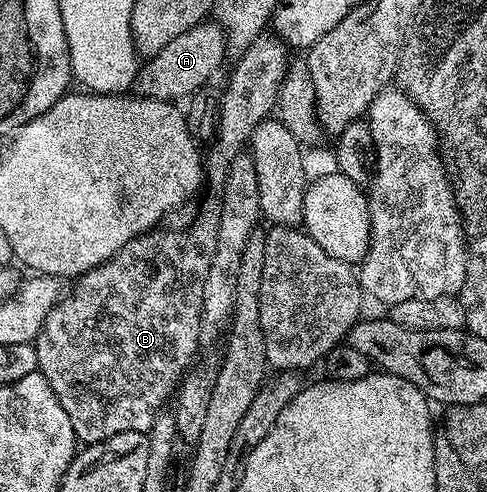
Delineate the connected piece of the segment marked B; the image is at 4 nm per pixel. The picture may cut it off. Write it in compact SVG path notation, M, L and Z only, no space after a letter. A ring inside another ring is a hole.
M262 33L260 37L243 52L240 52L237 64L233 67L233 72L229 75L229 84L219 95L219 122L217 124L217 133L208 144L207 150L203 155L203 183L207 190L204 192L205 200L201 203L201 212L190 221L186 227L165 227L158 225L152 231L145 231L141 235L136 235L123 249L119 249L117 255L112 255L106 263L100 267L86 271L84 275L76 280L73 292L66 294L47 313L47 321L43 321L43 329L37 334L35 346L37 349L37 370L43 378L51 385L55 397L63 405L63 409L71 417L71 425L75 429L78 440L82 444L98 443L107 437L115 437L115 433L127 433L128 431L148 431L153 428L153 422L157 419L159 412L170 402L175 388L180 384L186 371L194 366L193 358L197 355L197 347L202 346L201 341L201 314L203 313L203 285L207 285L207 273L211 269L211 257L215 257L215 241L219 241L219 217L221 216L221 194L223 185L227 179L227 173L231 167L231 161L239 154L242 154L243 148L250 142L253 130L261 122L267 120L274 114L277 105L277 94L281 88L281 82L285 72L289 70L291 62L291 51L280 39L269 33Z

